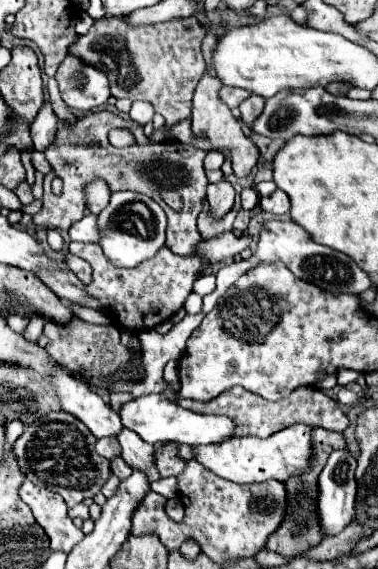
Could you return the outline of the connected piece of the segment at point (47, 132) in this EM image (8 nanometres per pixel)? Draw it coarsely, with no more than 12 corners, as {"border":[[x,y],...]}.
{"border":[[51,106],[40,109],[31,137],[37,151],[55,141],[57,119]]}

